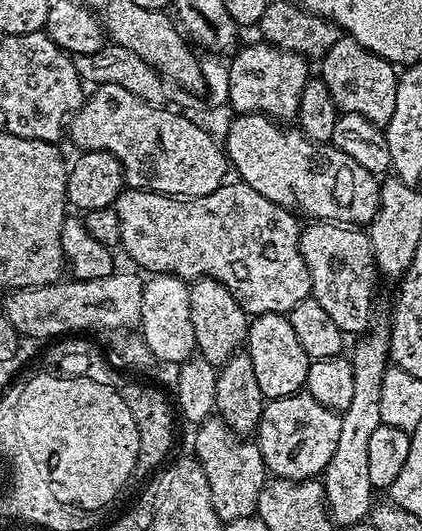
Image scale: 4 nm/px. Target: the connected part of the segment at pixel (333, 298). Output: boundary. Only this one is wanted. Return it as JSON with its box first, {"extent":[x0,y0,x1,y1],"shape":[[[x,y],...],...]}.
{"extent":[300,220,378,335],"shape":[[[312,220],[301,229],[300,251],[310,272],[311,297],[316,298],[318,304],[322,304],[322,308],[326,308],[326,313],[333,318],[334,324],[338,324],[338,328],[344,330],[345,335],[363,335],[369,329],[368,317],[372,314],[372,297],[376,294],[376,278],[378,279],[374,248],[370,244],[367,233],[352,224]]]}

